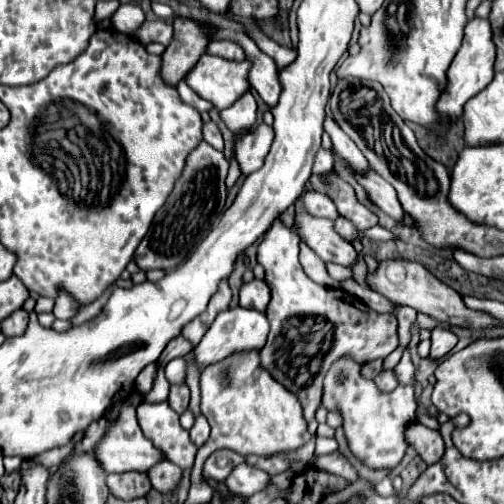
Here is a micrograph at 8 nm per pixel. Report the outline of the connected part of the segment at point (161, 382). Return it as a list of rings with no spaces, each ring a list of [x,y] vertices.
[[[157,371],[155,381],[153,381],[153,389],[145,395],[145,401],[165,401],[169,397],[169,381],[165,379],[163,371]]]

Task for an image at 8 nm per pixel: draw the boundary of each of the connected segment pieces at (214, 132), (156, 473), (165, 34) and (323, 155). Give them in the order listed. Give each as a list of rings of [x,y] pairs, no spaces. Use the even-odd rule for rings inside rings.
[[[213,121],[203,127],[203,139],[209,141],[213,149],[223,151],[223,139],[221,139],[221,133],[219,133],[219,129],[217,129],[217,125]]]
[[[161,461],[161,463],[157,463],[149,471],[149,477],[151,477],[151,483],[153,483],[153,487],[157,491],[167,493],[167,491],[173,491],[179,485],[179,481],[181,481],[181,469],[175,463]]]
[[[145,21],[133,35],[143,45],[145,43],[163,43],[163,45],[169,45],[171,37],[173,37],[173,25],[165,23],[165,21],[155,21],[155,23]]]
[[[320,148],[314,159],[313,170],[321,170],[321,173],[326,173],[332,169],[334,169],[334,158],[332,152]]]

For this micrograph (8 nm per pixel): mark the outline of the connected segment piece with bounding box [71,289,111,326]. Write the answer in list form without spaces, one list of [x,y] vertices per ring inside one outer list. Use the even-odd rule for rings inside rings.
[[[107,289],[102,294],[102,296],[96,299],[93,303],[83,307],[79,311],[79,313],[75,317],[73,317],[73,319],[71,319],[72,326],[79,326],[93,319],[93,317],[96,317],[103,309],[110,295],[111,295],[111,290]]]

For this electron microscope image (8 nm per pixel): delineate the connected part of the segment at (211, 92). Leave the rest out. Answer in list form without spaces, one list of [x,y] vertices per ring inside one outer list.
[[[203,55],[185,75],[185,81],[201,99],[209,101],[217,111],[223,111],[251,87],[247,69],[247,61],[231,63],[221,57]]]

